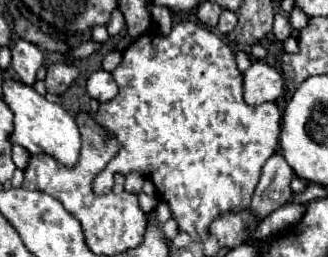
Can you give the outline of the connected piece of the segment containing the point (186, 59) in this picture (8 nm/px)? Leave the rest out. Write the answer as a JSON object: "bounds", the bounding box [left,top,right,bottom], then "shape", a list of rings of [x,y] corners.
{"bounds":[93,22,279,240],"shape":[[[179,22],[169,36],[153,32],[139,36],[123,52],[121,64],[113,70],[113,78],[119,86],[119,94],[101,104],[95,118],[103,128],[115,134],[121,142],[121,150],[93,180],[94,192],[108,194],[115,172],[129,174],[137,170],[155,184],[159,198],[169,204],[171,216],[179,222],[179,230],[189,232],[193,240],[207,240],[207,228],[213,218],[229,210],[237,212],[251,204],[261,168],[267,158],[275,154],[279,144],[279,108],[273,102],[261,106],[245,104],[243,76],[237,70],[233,52],[219,36],[193,22]]]}

